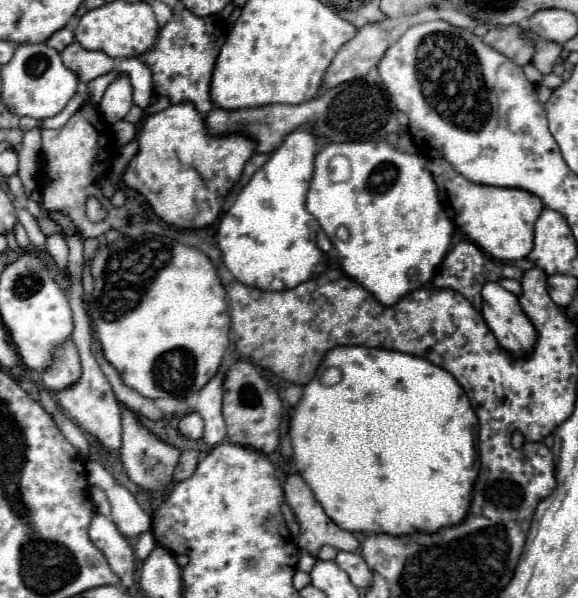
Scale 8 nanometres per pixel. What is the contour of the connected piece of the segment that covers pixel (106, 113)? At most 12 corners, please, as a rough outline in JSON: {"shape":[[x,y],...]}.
{"shape":[[118,77],[100,101],[108,123],[126,117],[132,107],[128,77]]}

